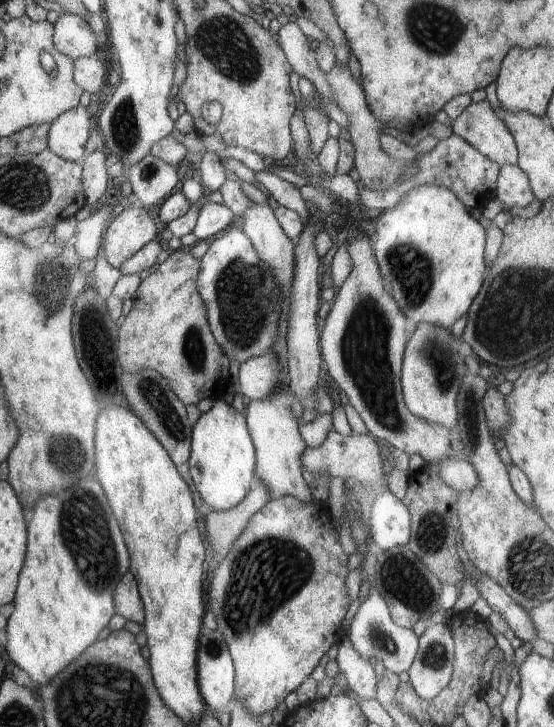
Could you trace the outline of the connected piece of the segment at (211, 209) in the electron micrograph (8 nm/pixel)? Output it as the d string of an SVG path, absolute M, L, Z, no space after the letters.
M207 200L199 205L196 223L191 233L196 236L197 241L201 241L233 223L236 223L236 218L229 208Z

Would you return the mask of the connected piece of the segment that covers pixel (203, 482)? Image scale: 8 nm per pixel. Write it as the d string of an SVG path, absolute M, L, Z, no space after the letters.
M213 400L213 405L201 413L192 426L190 453L186 460L189 476L205 504L213 511L233 508L246 494L254 475L254 446L245 417L230 404Z

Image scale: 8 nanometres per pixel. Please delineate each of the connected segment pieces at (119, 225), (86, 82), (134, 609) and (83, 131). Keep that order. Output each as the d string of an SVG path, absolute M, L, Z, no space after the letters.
M134 205L125 207L108 224L104 239L103 250L109 266L118 269L126 258L129 258L137 249L140 249L149 241L158 239L160 225L147 215L147 210L143 206Z
M96 55L79 57L72 61L72 81L89 94L106 90L105 67Z
M129 572L121 576L115 588L113 604L115 604L115 612L121 614L125 620L136 622L139 625L144 621L144 608L137 594L135 578Z
M77 104L50 122L47 148L61 158L80 162L87 153L85 144L92 127L92 117L84 106Z

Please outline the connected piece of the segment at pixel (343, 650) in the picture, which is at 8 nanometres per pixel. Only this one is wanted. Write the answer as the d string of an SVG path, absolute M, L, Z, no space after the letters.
M342 635L338 641L335 663L351 695L363 700L375 698L378 677L374 673L374 663L354 652L347 635Z

